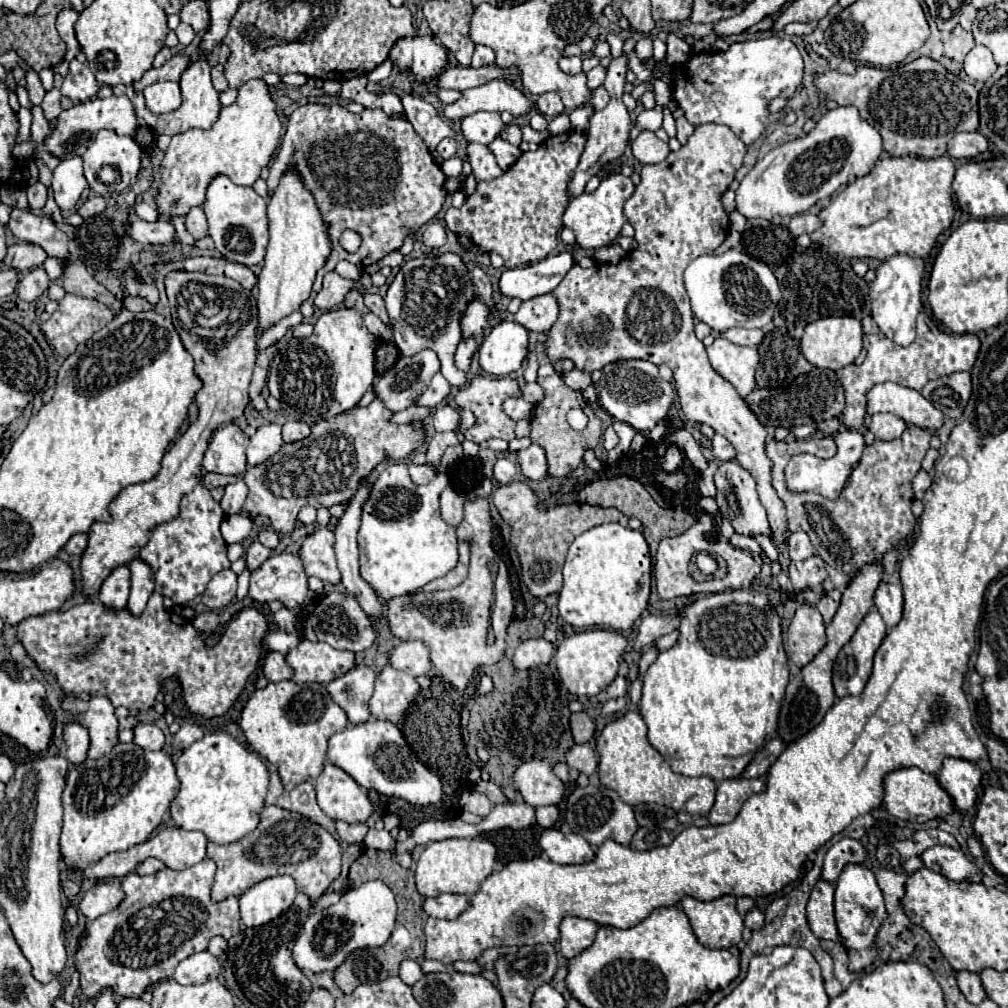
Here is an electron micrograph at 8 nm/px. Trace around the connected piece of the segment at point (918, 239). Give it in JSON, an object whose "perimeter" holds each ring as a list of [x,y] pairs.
{"perimeter":[[[884,157],[876,167],[844,187],[818,217],[822,227],[810,239],[828,251],[848,259],[888,259],[896,253],[928,257],[938,235],[950,227],[954,217],[952,179],[954,163],[950,157]]]}

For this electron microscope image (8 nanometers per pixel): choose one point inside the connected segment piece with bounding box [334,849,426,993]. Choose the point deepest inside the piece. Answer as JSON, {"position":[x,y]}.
{"position":[372,964]}

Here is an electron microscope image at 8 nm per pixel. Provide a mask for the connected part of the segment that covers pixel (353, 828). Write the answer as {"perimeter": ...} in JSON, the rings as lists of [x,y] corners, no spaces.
{"perimeter":[[[336,821],[336,831],[338,831],[340,839],[346,841],[346,843],[362,843],[368,827],[364,823],[350,825],[350,823],[344,823],[344,821]]]}

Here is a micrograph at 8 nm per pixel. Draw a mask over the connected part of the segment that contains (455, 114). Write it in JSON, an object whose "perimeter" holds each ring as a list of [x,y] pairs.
{"perimeter":[[[490,81],[482,87],[464,91],[458,101],[444,105],[444,117],[456,121],[476,111],[510,111],[512,115],[524,115],[532,107],[534,103],[514,85],[506,85],[504,81]]]}

